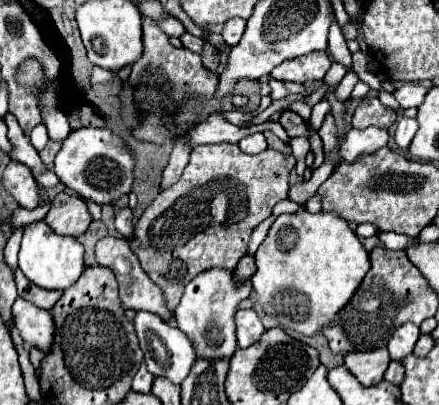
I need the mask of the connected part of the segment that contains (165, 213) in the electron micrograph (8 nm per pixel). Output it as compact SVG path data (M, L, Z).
M235 143L193 147L191 159L179 183L161 191L159 197L145 209L145 213L135 225L135 241L131 243L133 253L139 257L143 271L165 293L167 305L171 309L179 305L185 285L201 271L207 271L213 267L235 269L239 259L247 253L251 231L263 219L271 215L277 201L287 199L291 169L293 169L291 157L285 157L279 151L263 151L259 155L245 155Z

